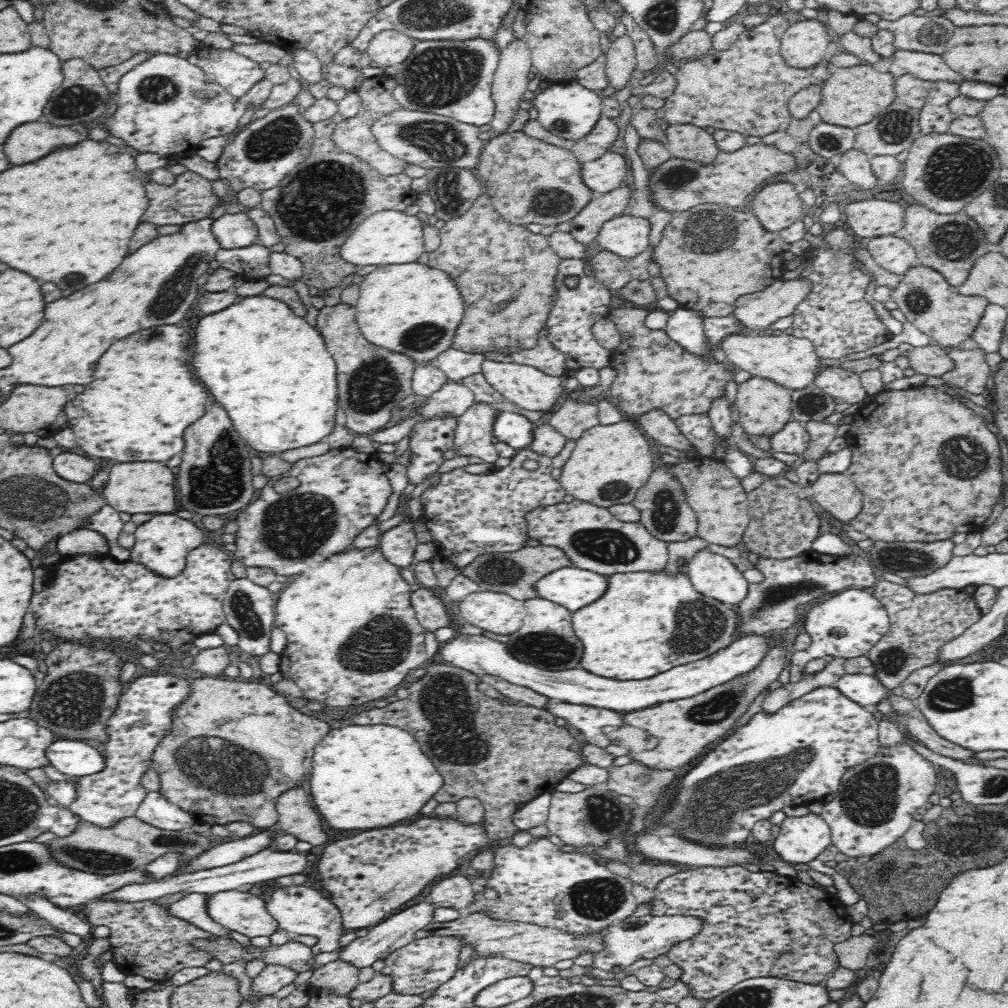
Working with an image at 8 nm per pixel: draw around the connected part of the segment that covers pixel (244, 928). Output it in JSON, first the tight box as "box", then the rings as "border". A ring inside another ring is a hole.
{"box":[208,888,279,939],"border":[[[246,888],[211,895],[208,915],[222,931],[234,931],[250,939],[274,934],[279,924],[266,909],[266,903]]]}

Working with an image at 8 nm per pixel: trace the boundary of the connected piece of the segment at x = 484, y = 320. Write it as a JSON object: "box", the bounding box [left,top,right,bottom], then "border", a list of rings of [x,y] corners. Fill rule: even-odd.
{"box":[426,193,560,354],"border":[[[485,193],[462,216],[445,221],[438,231],[440,245],[429,252],[426,265],[450,274],[456,280],[458,289],[462,290],[460,294],[464,299],[464,316],[456,329],[451,347],[470,354],[488,351],[511,354],[534,347],[540,330],[547,328],[548,314],[556,300],[554,284],[560,260],[550,250],[547,236],[528,231],[526,225],[504,220]]]}

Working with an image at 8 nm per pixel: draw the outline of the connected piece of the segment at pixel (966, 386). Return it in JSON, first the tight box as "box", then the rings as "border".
{"box":[942,346,990,394],"border":[[[976,346],[973,349],[946,347],[945,350],[953,360],[953,369],[943,374],[942,380],[970,394],[984,393],[990,376],[990,367],[984,357],[986,352]]]}

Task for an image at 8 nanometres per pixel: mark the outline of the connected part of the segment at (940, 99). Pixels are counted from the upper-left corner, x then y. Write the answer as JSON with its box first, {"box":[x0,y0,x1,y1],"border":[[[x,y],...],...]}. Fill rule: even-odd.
{"box":[919,81,960,134],"border":[[[932,81],[927,90],[926,102],[919,111],[921,134],[944,134],[956,115],[949,109],[949,102],[960,95],[959,84],[948,81]]]}

